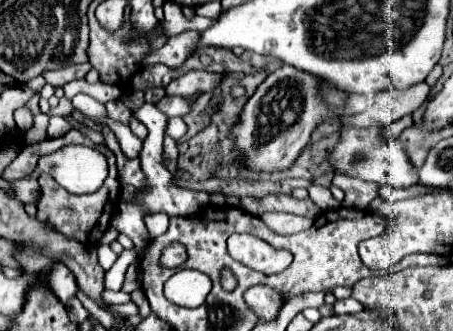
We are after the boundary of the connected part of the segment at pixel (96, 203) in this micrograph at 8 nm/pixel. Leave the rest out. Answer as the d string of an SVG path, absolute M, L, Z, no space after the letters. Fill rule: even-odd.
M103 149L103 153L107 155L107 163L109 163L109 175L105 179L105 183L101 185L101 189L97 189L95 193L89 195L71 195L69 191L61 189L59 183L49 177L47 173L41 173L41 203L37 205L37 219L53 223L63 235L69 235L77 241L81 241L83 245L95 247L101 239L101 235L107 231L109 227L109 219L119 203L119 177L117 177L117 165L115 165L115 157L109 149Z

